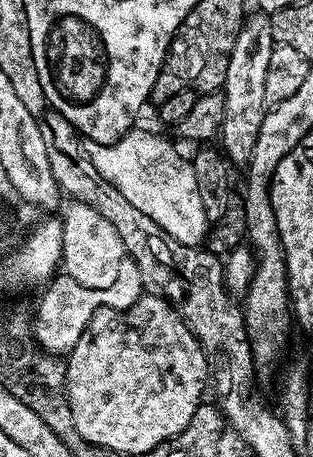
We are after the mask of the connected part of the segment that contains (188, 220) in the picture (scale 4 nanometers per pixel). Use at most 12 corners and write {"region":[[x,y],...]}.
{"region":[[137,126],[85,156],[181,244],[206,235],[195,170]]}

